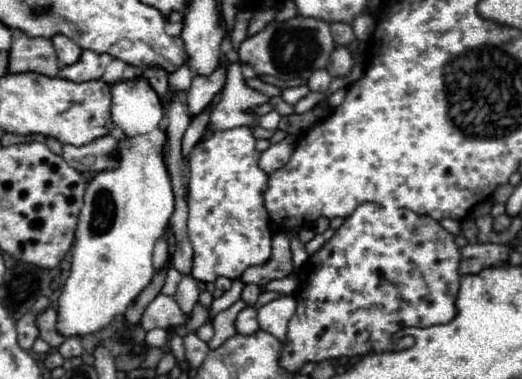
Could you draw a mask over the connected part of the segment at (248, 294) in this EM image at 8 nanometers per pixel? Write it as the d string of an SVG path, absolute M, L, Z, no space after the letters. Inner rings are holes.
M245 285L241 299L243 299L249 307L253 307L253 305L257 303L257 297L259 297L259 295L261 295L261 287L257 287L257 285Z

